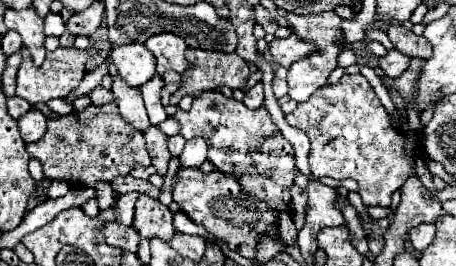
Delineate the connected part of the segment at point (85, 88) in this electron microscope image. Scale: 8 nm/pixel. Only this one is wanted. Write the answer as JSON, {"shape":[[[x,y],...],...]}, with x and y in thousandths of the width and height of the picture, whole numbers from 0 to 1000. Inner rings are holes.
{"shape":[[[237,226],[219,248],[219,256],[211,256],[206,271],[197,271],[197,278],[189,278],[184,286],[184,301],[175,308],[175,323],[158,346],[158,353],[149,353],[145,361],[145,383],[162,383],[167,368],[175,368],[175,361],[189,361],[189,353],[197,353],[211,323],[219,323],[219,301],[224,301],[224,286],[232,278],[232,256],[237,256]]]}

